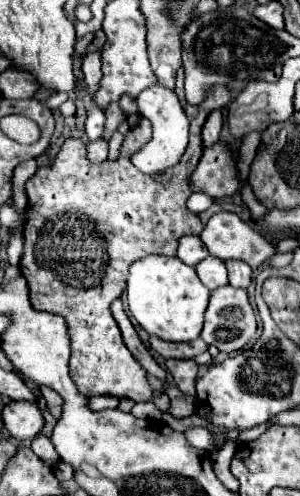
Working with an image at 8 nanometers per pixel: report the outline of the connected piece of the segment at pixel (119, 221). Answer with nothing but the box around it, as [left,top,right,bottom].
[19,85,231,401]

